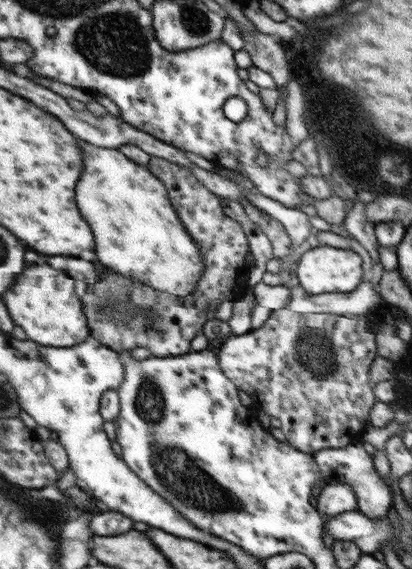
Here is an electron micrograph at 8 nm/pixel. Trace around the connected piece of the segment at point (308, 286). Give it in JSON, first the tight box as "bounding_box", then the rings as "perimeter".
{"bounding_box":[293,245,364,295],"perimeter":[[[320,245],[304,252],[299,262],[293,266],[293,272],[298,279],[298,285],[302,286],[304,291],[310,295],[354,292],[364,277],[362,259],[358,253],[328,245]]]}

